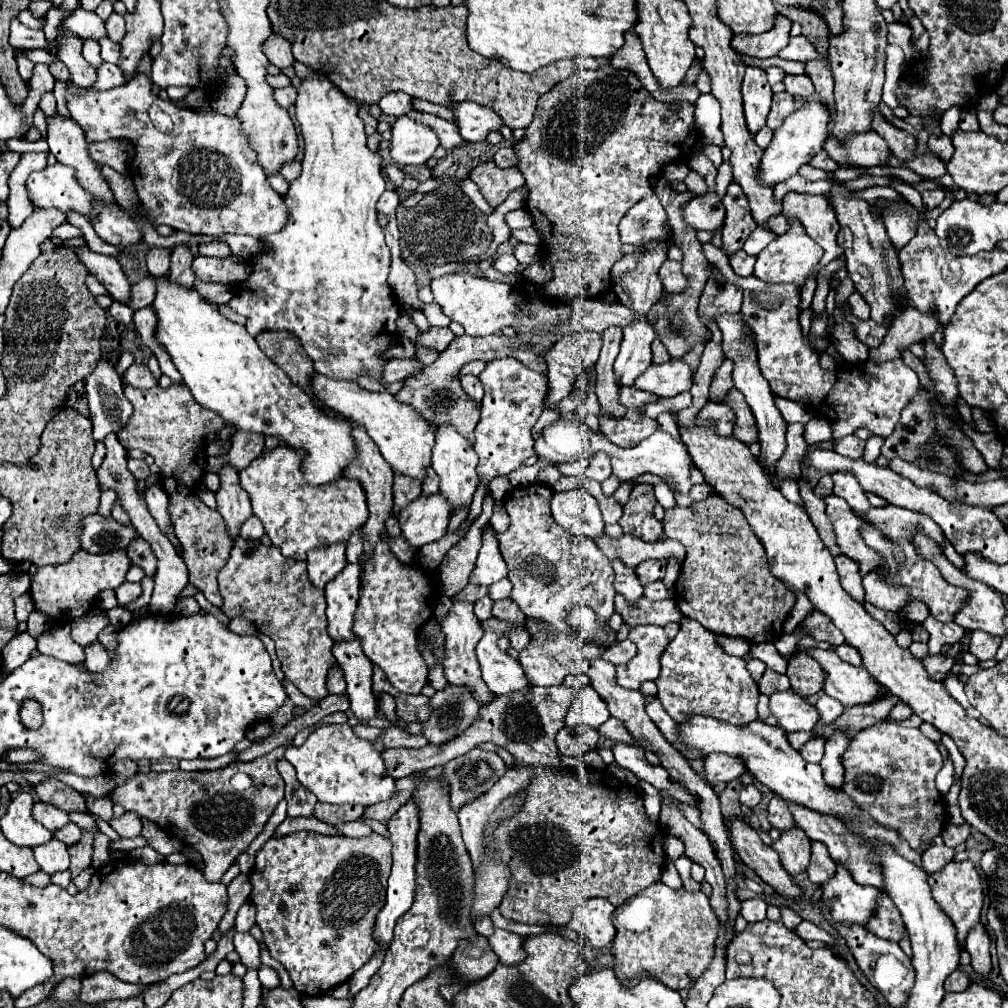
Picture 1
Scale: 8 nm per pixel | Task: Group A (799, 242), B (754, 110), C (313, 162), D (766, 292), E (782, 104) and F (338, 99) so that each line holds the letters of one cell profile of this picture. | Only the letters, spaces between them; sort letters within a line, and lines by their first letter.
A
B
C F
D
E

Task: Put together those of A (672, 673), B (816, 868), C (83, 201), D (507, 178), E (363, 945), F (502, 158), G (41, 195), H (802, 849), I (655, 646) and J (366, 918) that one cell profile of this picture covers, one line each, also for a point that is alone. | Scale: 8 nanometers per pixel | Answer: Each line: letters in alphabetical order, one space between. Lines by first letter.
A
B
C G
D
E J
F
H
I

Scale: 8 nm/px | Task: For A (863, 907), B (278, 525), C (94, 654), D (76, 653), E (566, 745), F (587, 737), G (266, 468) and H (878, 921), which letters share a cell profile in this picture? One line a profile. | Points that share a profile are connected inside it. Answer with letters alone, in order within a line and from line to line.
A
B G
C
D
E F
H

